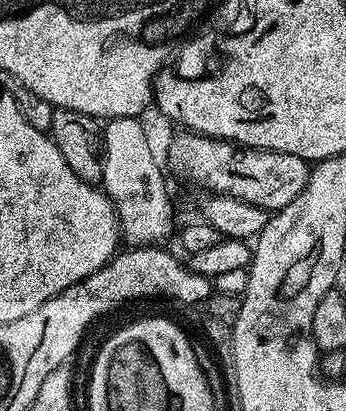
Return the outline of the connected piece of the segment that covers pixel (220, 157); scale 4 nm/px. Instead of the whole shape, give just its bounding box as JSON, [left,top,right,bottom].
[167,132,311,212]

